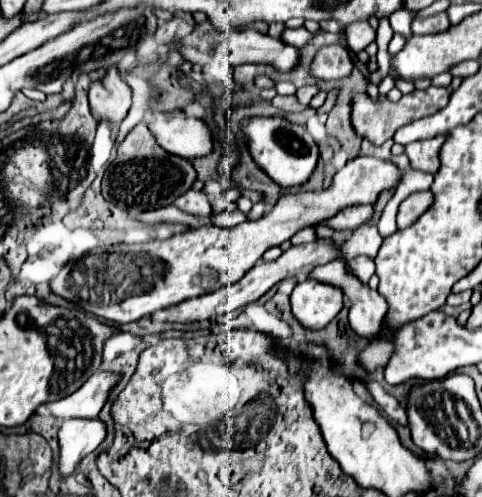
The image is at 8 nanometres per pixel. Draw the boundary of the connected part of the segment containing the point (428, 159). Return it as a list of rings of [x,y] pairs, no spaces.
[[[436,135],[432,139],[422,139],[422,141],[412,141],[404,147],[406,157],[410,159],[410,167],[426,173],[436,173],[438,171],[438,149],[442,147],[442,141],[446,135]]]

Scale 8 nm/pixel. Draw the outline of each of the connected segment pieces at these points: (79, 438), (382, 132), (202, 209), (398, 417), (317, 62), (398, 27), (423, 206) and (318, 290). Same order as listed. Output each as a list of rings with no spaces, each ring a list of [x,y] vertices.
[[[98,419],[64,421],[58,431],[58,443],[60,443],[58,471],[60,471],[60,477],[66,479],[66,477],[74,475],[74,471],[78,469],[78,463],[88,453],[96,451],[98,445],[104,441],[104,437],[106,437],[106,429],[104,429],[104,423]]]
[[[430,87],[426,91],[414,91],[410,95],[404,95],[398,103],[390,103],[386,97],[380,97],[378,103],[372,103],[370,97],[356,95],[354,105],[352,105],[352,125],[358,135],[362,135],[364,139],[370,139],[374,145],[382,145],[386,139],[390,139],[394,135],[394,131],[398,127],[412,123],[420,117],[430,117],[430,115],[438,113],[440,109],[444,109],[448,99],[450,99],[450,91],[438,89],[438,87]]]
[[[190,189],[182,197],[178,197],[178,201],[174,201],[174,205],[178,205],[182,211],[188,211],[188,213],[194,213],[194,215],[202,215],[202,217],[208,217],[208,215],[214,213],[212,205],[210,205],[210,199],[208,199],[208,195],[204,191]]]
[[[368,381],[366,383],[366,389],[370,391],[370,395],[374,397],[374,401],[378,403],[378,407],[390,417],[390,419],[394,419],[396,423],[400,423],[400,425],[408,425],[408,417],[406,417],[406,407],[398,401],[398,399],[394,399],[392,395],[388,395],[376,381]]]
[[[330,45],[316,55],[310,73],[318,79],[340,79],[346,77],[350,71],[352,61],[348,51],[342,45]]]
[[[400,9],[400,13],[392,13],[390,25],[394,33],[400,33],[406,39],[412,37],[412,13],[406,13],[406,9]]]
[[[420,191],[406,197],[398,209],[398,229],[404,229],[406,225],[414,223],[430,205],[432,205],[430,191]]]
[[[306,279],[290,295],[292,315],[306,329],[324,329],[342,309],[342,291],[338,287]]]

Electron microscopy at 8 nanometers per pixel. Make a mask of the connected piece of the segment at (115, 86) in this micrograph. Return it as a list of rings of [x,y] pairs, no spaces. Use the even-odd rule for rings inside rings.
[[[106,67],[106,75],[100,81],[90,83],[88,99],[98,121],[108,119],[120,123],[130,111],[132,89],[122,79],[116,67]]]

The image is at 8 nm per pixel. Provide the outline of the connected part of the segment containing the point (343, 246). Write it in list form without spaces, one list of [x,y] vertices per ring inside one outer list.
[[[364,225],[360,229],[356,229],[344,241],[342,240],[341,232],[336,231],[333,239],[335,242],[338,241],[338,243],[334,243],[334,247],[346,259],[354,259],[358,255],[370,255],[370,257],[374,257],[378,253],[378,249],[380,249],[380,243],[382,243],[382,237],[380,237],[378,229],[372,227],[372,225]]]

